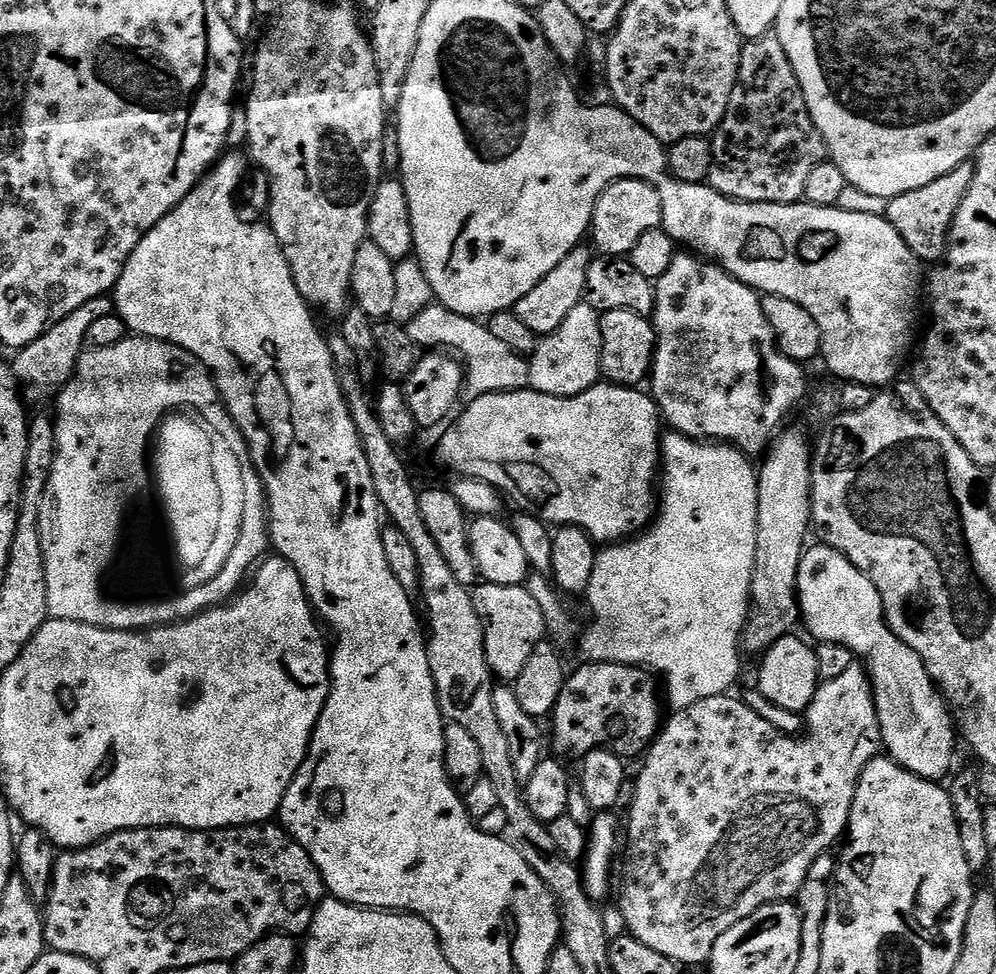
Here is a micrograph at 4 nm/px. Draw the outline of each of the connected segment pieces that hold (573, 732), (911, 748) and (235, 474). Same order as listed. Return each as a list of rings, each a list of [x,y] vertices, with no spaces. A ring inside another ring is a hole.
[[[587,662],[581,663],[581,668],[576,673],[569,675],[565,679],[564,685],[562,686],[562,694],[558,694],[558,702],[554,706],[550,717],[550,723],[552,723],[552,736],[550,732],[550,748],[552,748],[557,757],[565,758],[564,756],[576,756],[576,758],[582,758],[586,754],[590,754],[594,750],[599,748],[605,748],[608,752],[613,752],[614,755],[621,758],[629,758],[628,756],[639,757],[641,754],[647,753],[648,747],[652,745],[652,741],[656,739],[661,727],[662,727],[662,716],[660,720],[660,704],[662,708],[662,692],[656,689],[658,680],[653,673],[649,672],[646,668],[635,668],[629,664],[589,664]]]
[[[823,542],[817,544],[817,548],[809,547],[800,559],[796,583],[800,615],[803,627],[808,627],[807,635],[821,644],[847,646],[853,657],[862,658],[872,682],[880,738],[887,755],[923,780],[943,781],[943,776],[947,777],[953,771],[956,740],[958,744],[958,732],[944,697],[933,684],[922,658],[893,634],[874,582],[870,582],[870,578],[841,552]]]
[[[125,338],[112,348],[100,350],[98,356],[104,360],[80,359],[76,363],[72,381],[54,404],[59,455],[76,452],[68,466],[79,470],[85,480],[74,476],[67,480],[63,467],[57,466],[52,469],[42,498],[40,533],[51,619],[135,632],[199,616],[237,595],[250,569],[265,555],[264,547],[270,544],[266,497],[252,467],[248,444],[226,411],[216,381],[186,350],[163,340]],[[136,388],[152,389],[142,393],[140,400],[130,400]],[[188,420],[208,420],[208,428]],[[148,432],[158,442],[152,464],[140,460]],[[224,531],[228,560],[226,556],[222,574],[209,578],[208,560],[214,555],[212,532]],[[96,539],[108,540],[108,544],[92,544]]]

